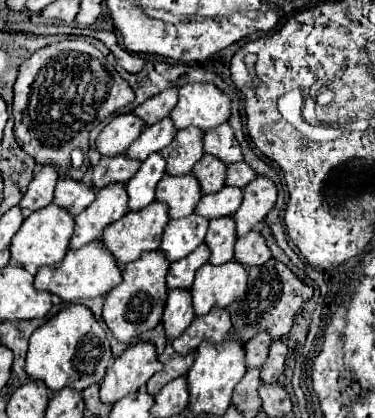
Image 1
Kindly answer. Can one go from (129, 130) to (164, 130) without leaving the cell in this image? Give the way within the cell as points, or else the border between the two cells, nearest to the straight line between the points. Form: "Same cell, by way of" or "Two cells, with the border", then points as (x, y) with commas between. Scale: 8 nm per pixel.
Two cells, with the border (126, 153), (128, 151), (128, 148), (140, 137), (140, 134), (142, 133), (142, 130), (144, 130), (145, 126)

